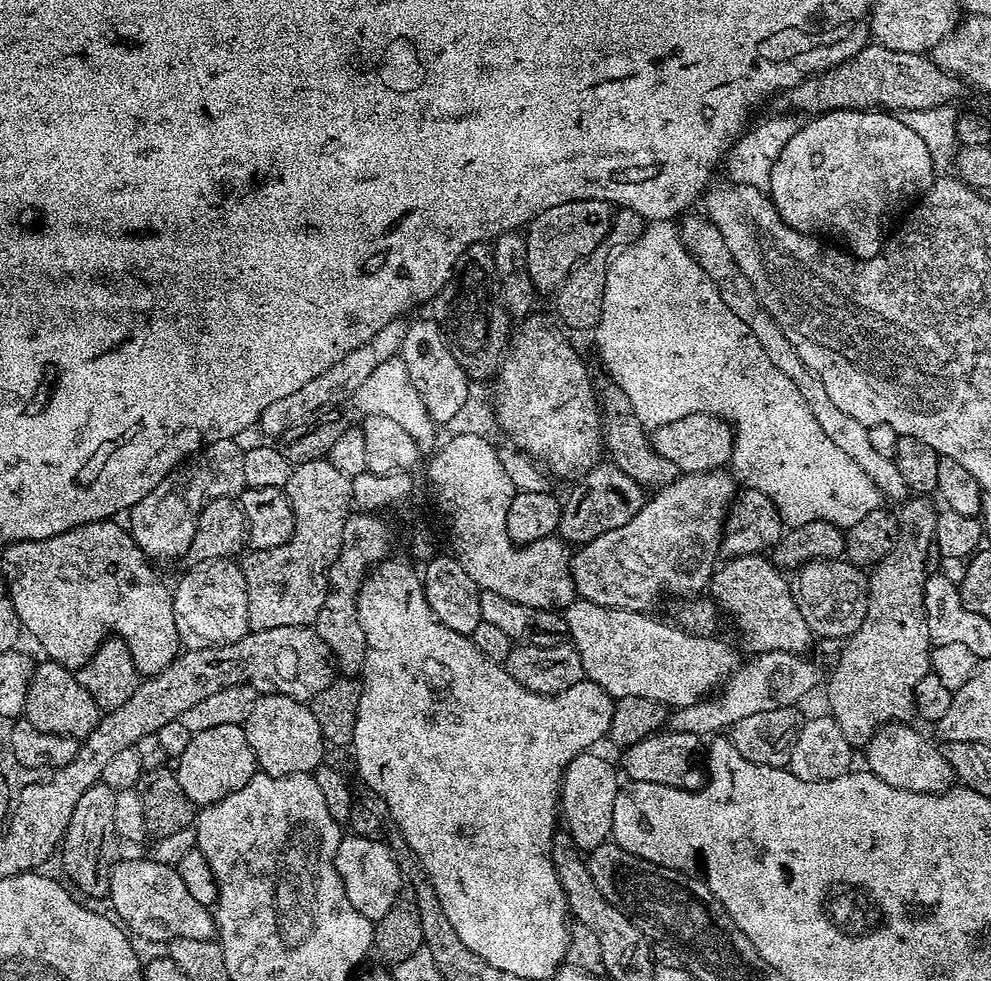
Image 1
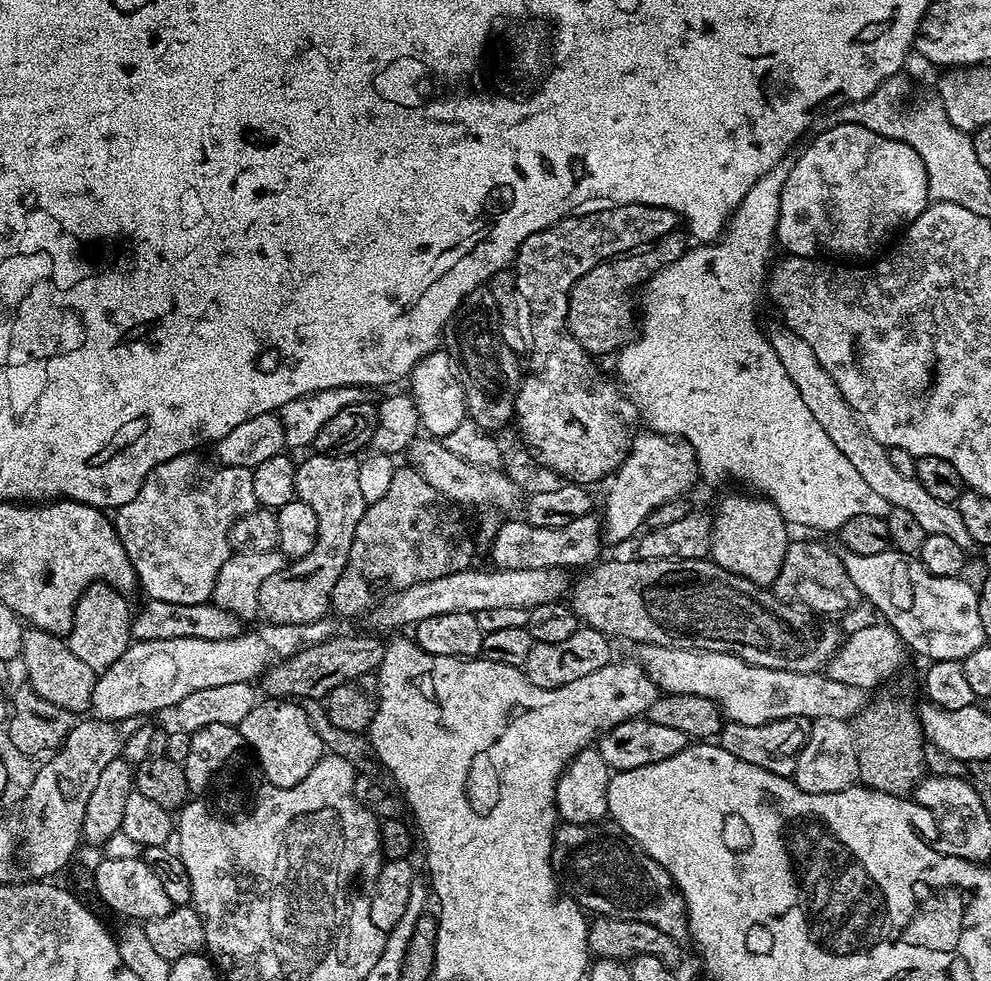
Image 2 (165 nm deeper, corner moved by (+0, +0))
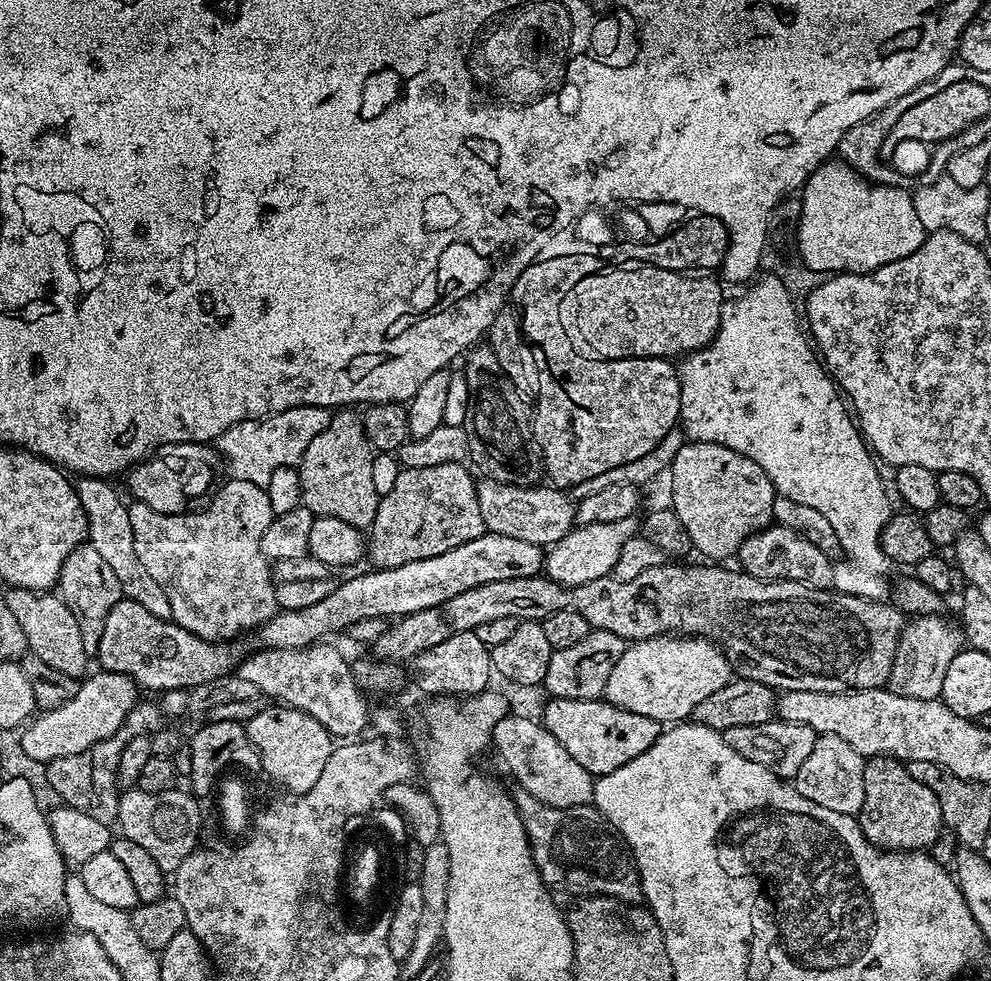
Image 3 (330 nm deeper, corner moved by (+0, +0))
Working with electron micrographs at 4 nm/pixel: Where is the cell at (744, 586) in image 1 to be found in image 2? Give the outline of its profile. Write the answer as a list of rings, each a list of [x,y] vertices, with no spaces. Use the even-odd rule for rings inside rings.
[[[748,494],[752,496],[724,496],[720,500],[720,505],[716,508],[716,514],[711,517],[712,521],[712,546],[710,559],[717,564],[718,566],[722,566],[722,570],[730,570],[734,574],[738,574],[742,578],[746,578],[750,582],[754,582],[755,584],[761,586],[770,586],[772,583],[776,581],[778,578],[778,570],[782,568],[782,558],[786,556],[786,550],[788,549],[788,545],[790,543],[790,535],[788,536],[788,531],[790,531],[789,525],[786,523],[784,515],[775,508],[774,505],[771,504],[770,501],[765,500],[763,496],[759,494]]]

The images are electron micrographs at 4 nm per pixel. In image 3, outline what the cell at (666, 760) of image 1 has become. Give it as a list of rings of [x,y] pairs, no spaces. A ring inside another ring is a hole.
[[[552,698],[547,702],[549,704],[545,706],[544,716],[542,715],[544,728],[550,730],[550,734],[554,734],[554,738],[558,738],[558,742],[562,742],[562,746],[566,746],[566,751],[594,778],[610,774],[614,770],[618,770],[618,766],[626,766],[626,762],[634,762],[634,758],[638,758],[638,754],[646,754],[646,750],[650,750],[650,746],[654,746],[654,742],[662,731],[661,721],[645,718],[642,714],[630,714],[630,710],[609,704],[603,698],[599,700],[571,700],[570,698],[557,700]]]

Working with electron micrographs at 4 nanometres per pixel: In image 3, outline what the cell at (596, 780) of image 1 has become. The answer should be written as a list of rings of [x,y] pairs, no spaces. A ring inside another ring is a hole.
[[[515,714],[504,716],[494,726],[492,744],[494,752],[496,748],[497,754],[504,759],[505,766],[512,771],[513,778],[520,783],[519,787],[534,798],[538,798],[538,802],[546,802],[555,808],[577,808],[583,804],[593,803],[596,780],[566,751],[566,746],[562,746],[562,742],[558,742],[558,738],[554,738],[554,734],[550,734],[550,730],[544,728],[539,719],[531,720],[528,716],[515,716]]]

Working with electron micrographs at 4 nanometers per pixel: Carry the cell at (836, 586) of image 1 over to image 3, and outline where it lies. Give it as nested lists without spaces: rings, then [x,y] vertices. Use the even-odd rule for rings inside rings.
[[[773,523],[746,538],[738,553],[739,560],[739,567],[759,580],[797,580],[810,584],[813,588],[832,588],[834,564],[833,561],[828,561],[831,560],[829,553],[818,550],[818,546],[804,539],[799,532],[778,523]]]

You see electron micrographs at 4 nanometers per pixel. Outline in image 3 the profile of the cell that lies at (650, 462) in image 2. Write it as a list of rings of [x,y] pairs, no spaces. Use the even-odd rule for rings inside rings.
[[[630,515],[618,522],[598,522],[573,527],[572,531],[547,549],[543,571],[549,580],[558,582],[564,588],[582,586],[586,582],[594,582],[594,578],[613,575],[622,546],[627,539],[637,535],[636,519],[635,515]]]

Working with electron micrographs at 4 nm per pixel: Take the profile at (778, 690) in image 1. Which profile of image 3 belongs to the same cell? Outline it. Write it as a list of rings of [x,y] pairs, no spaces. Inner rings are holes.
[[[943,615],[918,616],[905,623],[898,638],[898,650],[894,654],[894,666],[890,666],[887,689],[906,698],[923,700],[940,699],[942,682],[946,678],[946,669],[950,662],[965,647],[963,631],[954,623],[943,620]]]

